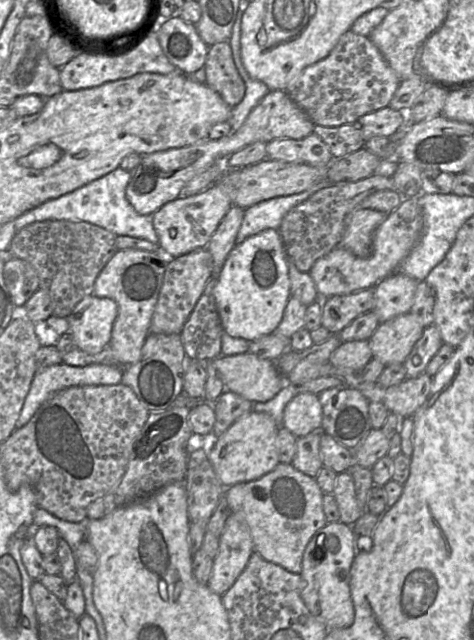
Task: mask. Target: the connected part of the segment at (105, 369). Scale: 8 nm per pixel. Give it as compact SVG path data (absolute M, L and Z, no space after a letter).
M63 362L39 368L25 398L16 429L27 424L37 409L60 390L72 386L119 384L123 371L124 367L113 365L71 366Z

